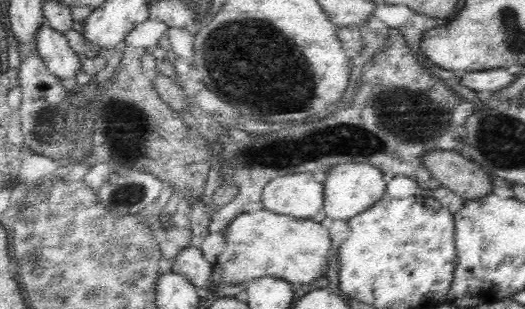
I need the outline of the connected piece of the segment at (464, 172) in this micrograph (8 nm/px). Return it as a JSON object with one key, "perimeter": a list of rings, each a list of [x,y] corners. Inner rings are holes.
{"perimeter":[[[437,150],[424,156],[425,167],[432,178],[440,181],[466,201],[483,199],[493,192],[487,170],[455,150]]]}

